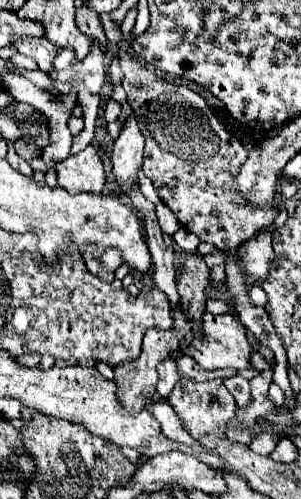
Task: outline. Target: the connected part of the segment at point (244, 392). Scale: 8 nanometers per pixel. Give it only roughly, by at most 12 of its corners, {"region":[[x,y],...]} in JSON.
{"region":[[242,375],[224,379],[238,407],[250,403],[250,383]]}

